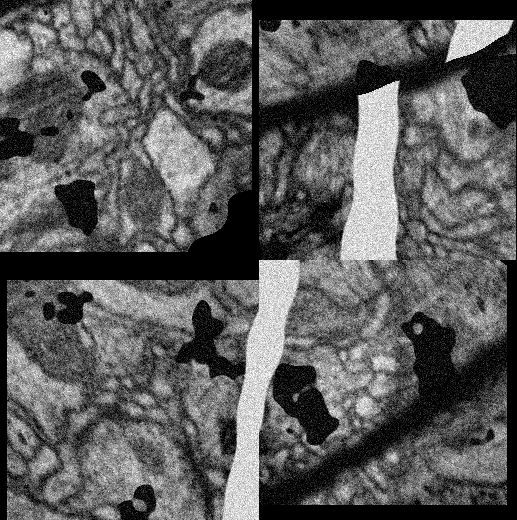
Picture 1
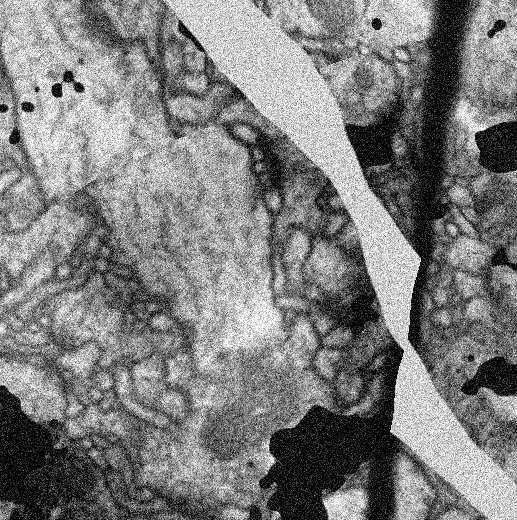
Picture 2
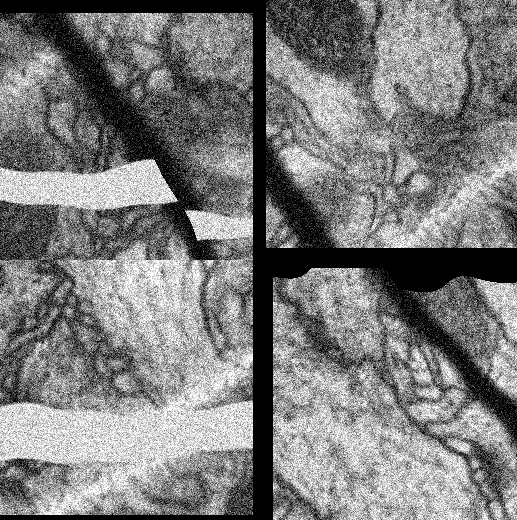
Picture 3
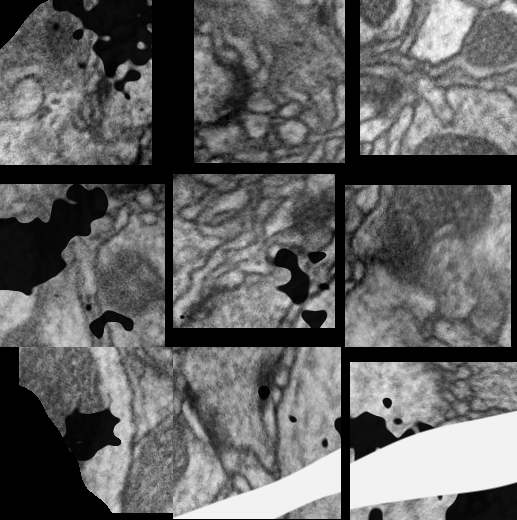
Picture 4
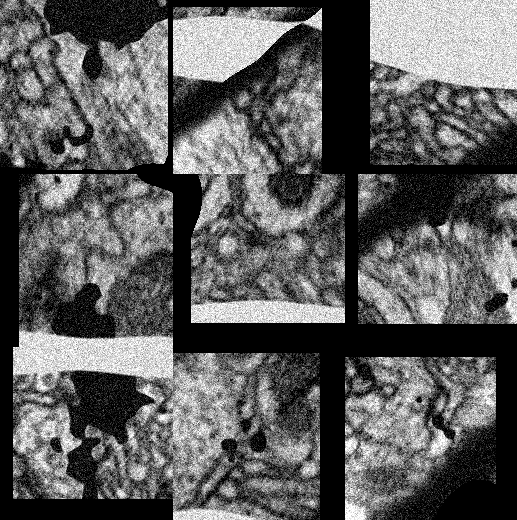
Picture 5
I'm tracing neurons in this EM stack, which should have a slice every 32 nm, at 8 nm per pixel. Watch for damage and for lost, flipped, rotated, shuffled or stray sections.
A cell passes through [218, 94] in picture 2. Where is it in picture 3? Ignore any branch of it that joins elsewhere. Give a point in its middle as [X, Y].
[421, 412]

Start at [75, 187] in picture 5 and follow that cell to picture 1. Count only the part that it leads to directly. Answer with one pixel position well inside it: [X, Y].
[180, 162]

